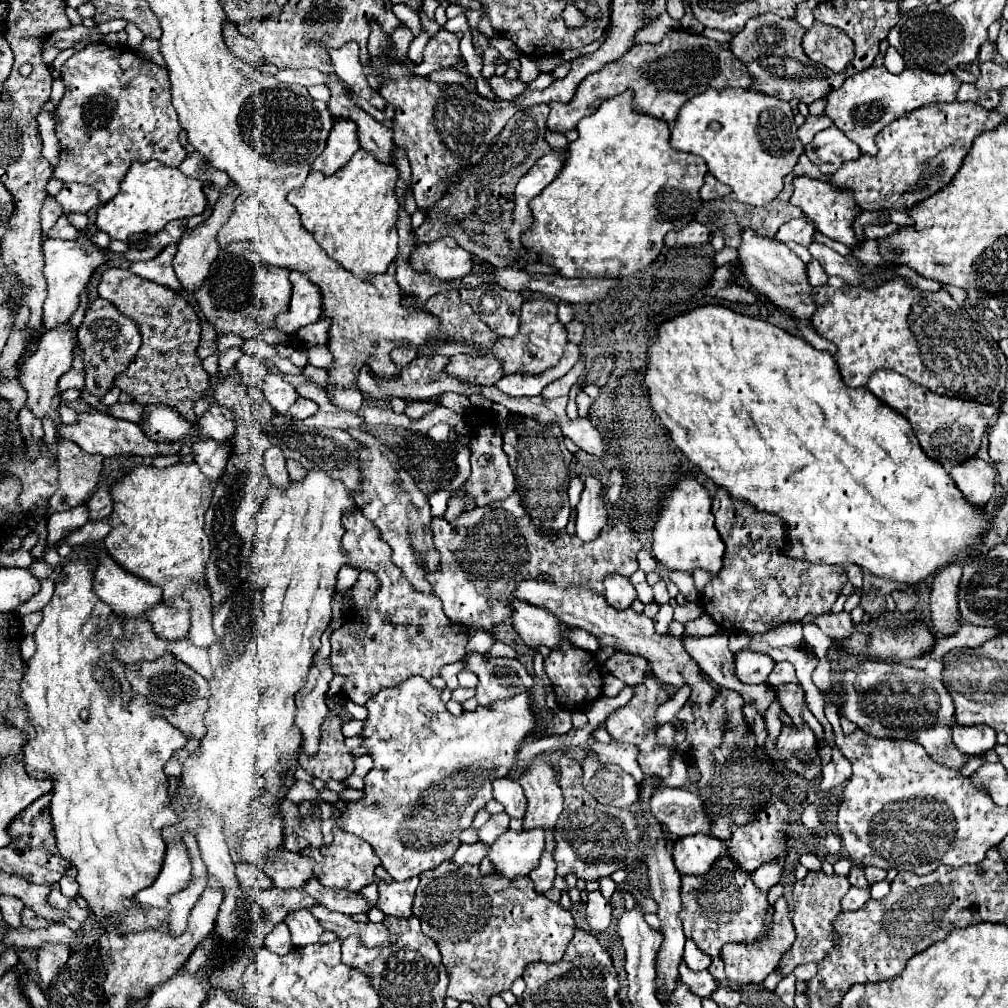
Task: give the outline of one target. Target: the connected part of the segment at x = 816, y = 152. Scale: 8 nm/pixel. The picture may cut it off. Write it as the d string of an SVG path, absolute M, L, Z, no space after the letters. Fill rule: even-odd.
M829 127L813 137L813 141L805 147L805 155L821 169L823 175L831 177L843 161L857 159L861 151L843 135L843 131L839 131L837 127Z

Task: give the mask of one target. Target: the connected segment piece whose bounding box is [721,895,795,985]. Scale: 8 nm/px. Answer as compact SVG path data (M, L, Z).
M783 895L775 901L773 905L773 921L771 921L771 931L767 933L767 939L761 939L759 943L731 943L731 945L723 945L721 949L721 959L725 961L725 973L727 979L735 985L741 983L763 983L765 977L775 971L779 967L781 957L787 953L787 949L791 949L795 941L795 929L793 923L789 919L789 911L787 911L787 903L783 899Z

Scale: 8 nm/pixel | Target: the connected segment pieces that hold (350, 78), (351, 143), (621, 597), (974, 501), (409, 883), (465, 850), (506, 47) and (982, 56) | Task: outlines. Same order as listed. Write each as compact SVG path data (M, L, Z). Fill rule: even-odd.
M349 41L339 49L329 49L327 53L331 55L331 63L339 79L345 81L357 97L367 99L377 109L385 109L387 101L367 83L363 65L359 61L359 45L355 41Z
M337 119L333 123L331 135L327 139L327 147L323 149L323 153L319 155L319 159L315 159L315 163L311 165L311 169L321 171L323 175L333 175L339 167L343 167L347 163L347 159L353 157L353 153L359 149L359 139L357 139L357 131L355 131L355 123L351 123L349 119Z
M611 573L605 579L605 599L613 607L627 609L635 601L635 589L627 577L619 573Z
M975 457L975 459L969 459L965 465L953 467L951 477L957 489L971 505L983 507L993 495L997 471L989 463Z
M411 877L407 881L395 881L395 879L379 881L377 887L379 887L377 907L385 915L403 917L403 919L407 919L411 915L415 891L419 887L419 877Z
M475 843L475 845L461 845L455 855L453 855L453 863L457 865L479 865L479 861L487 855L487 845L483 843Z
M495 34L488 39L490 45L494 46L506 60L517 59L520 56L518 47L510 39L501 37L498 34Z
M987 39L981 47L979 47L979 55L977 55L977 65L985 63L985 61L991 61L997 53L997 41L991 41Z

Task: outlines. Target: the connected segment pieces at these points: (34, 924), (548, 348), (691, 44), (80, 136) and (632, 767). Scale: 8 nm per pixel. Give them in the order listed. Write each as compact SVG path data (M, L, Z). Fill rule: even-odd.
M29 907L23 909L23 923L29 927L29 929L39 929L39 927L47 927L47 921L37 917Z
M531 299L521 307L521 329L519 335L507 339L499 337L491 347L485 347L481 355L493 355L501 361L503 373L523 373L523 375L541 375L543 371L555 367L563 355L567 343L565 327L557 319L557 305L549 299Z
M673 31L659 45L635 45L631 51L627 51L627 55L623 55L623 59L609 63L597 73L587 75L569 103L549 103L551 113L547 119L547 129L551 133L567 133L577 127L581 117L595 113L597 105L601 105L605 99L613 99L625 91L633 91L635 109L639 113L673 123L683 103L707 91L709 87L749 89L751 77L747 75L747 69L735 59L735 55L731 55L727 43L711 41L705 35Z
M93 43L65 61L61 69L61 79L65 83L65 95L55 109L55 135L61 145L59 163L53 175L55 179L61 179L63 183L83 183L93 187L99 193L99 203L105 205L117 195L119 185L133 161L157 159L169 167L181 165L187 151L177 139L181 133L181 125L177 111L171 105L171 83L165 67L141 59L129 47L115 49L107 43Z
M613 741L613 743L593 743L593 745L587 747L587 751L595 751L599 755L601 763L615 763L615 765L619 765L623 771L633 775L633 779L637 783L641 783L645 779L641 767L637 763L639 749L635 745L631 745L631 743L619 743L619 741Z

